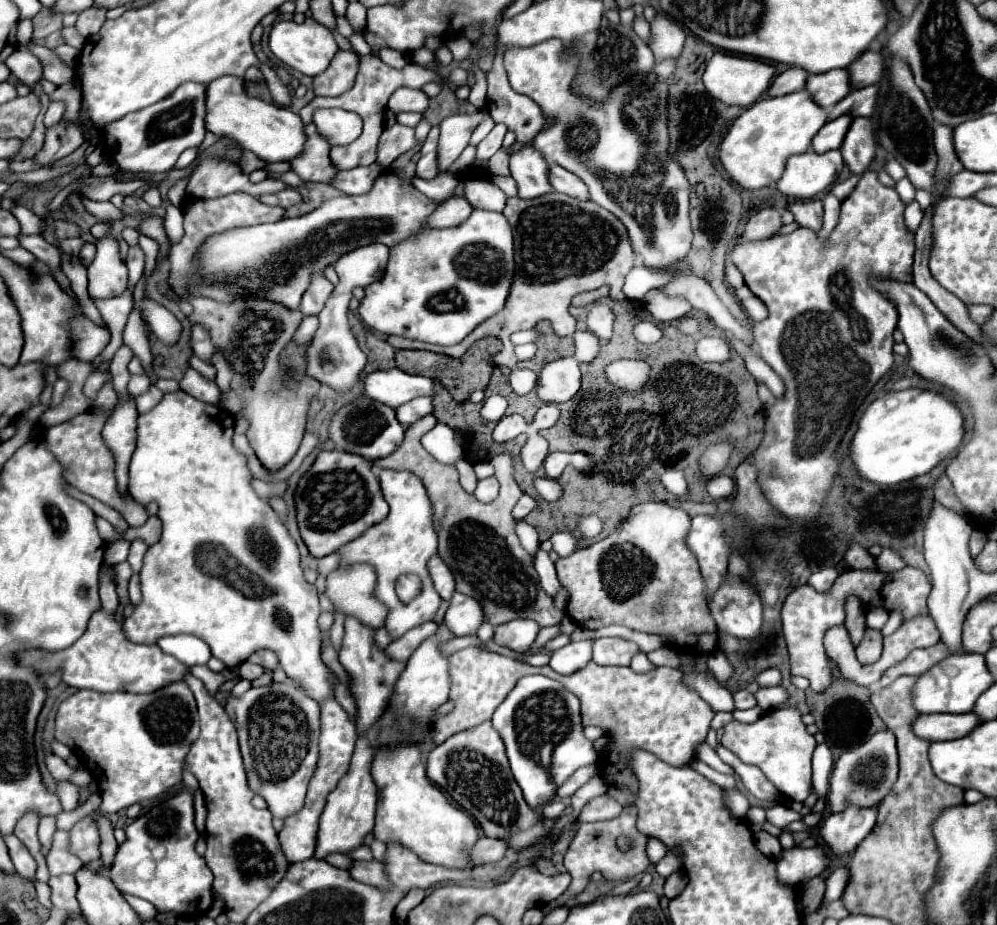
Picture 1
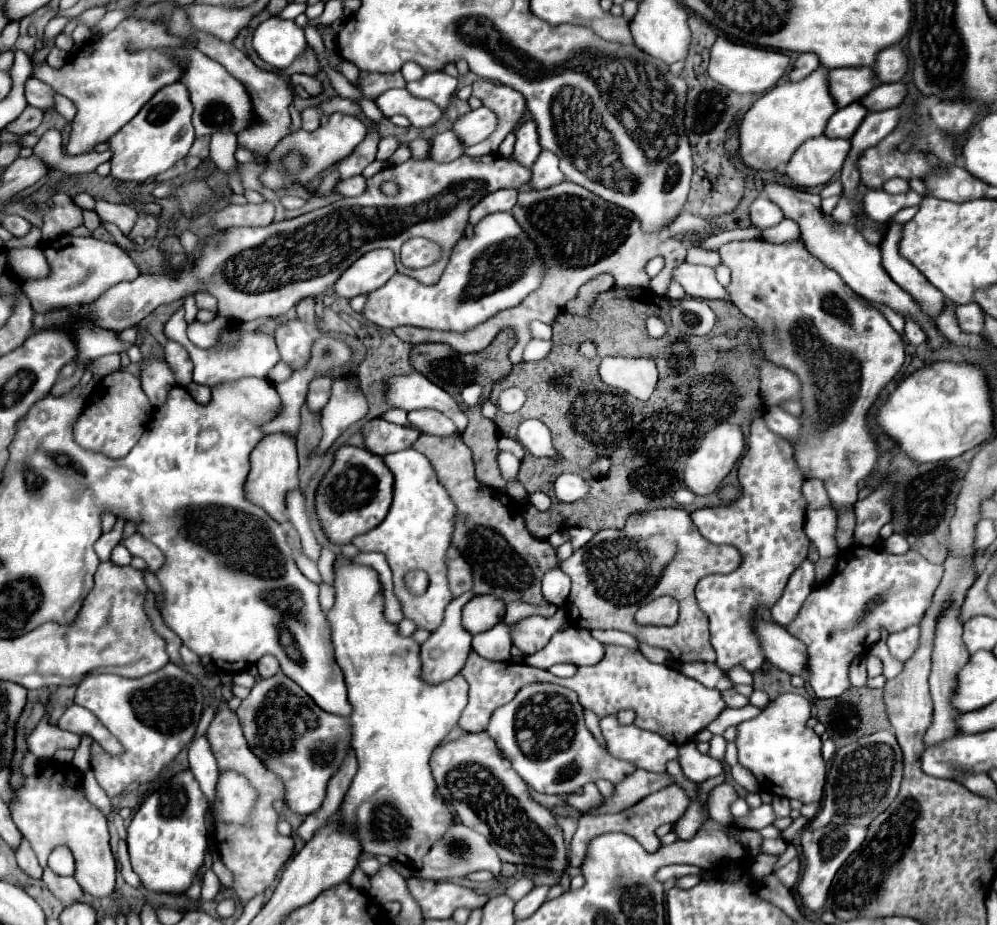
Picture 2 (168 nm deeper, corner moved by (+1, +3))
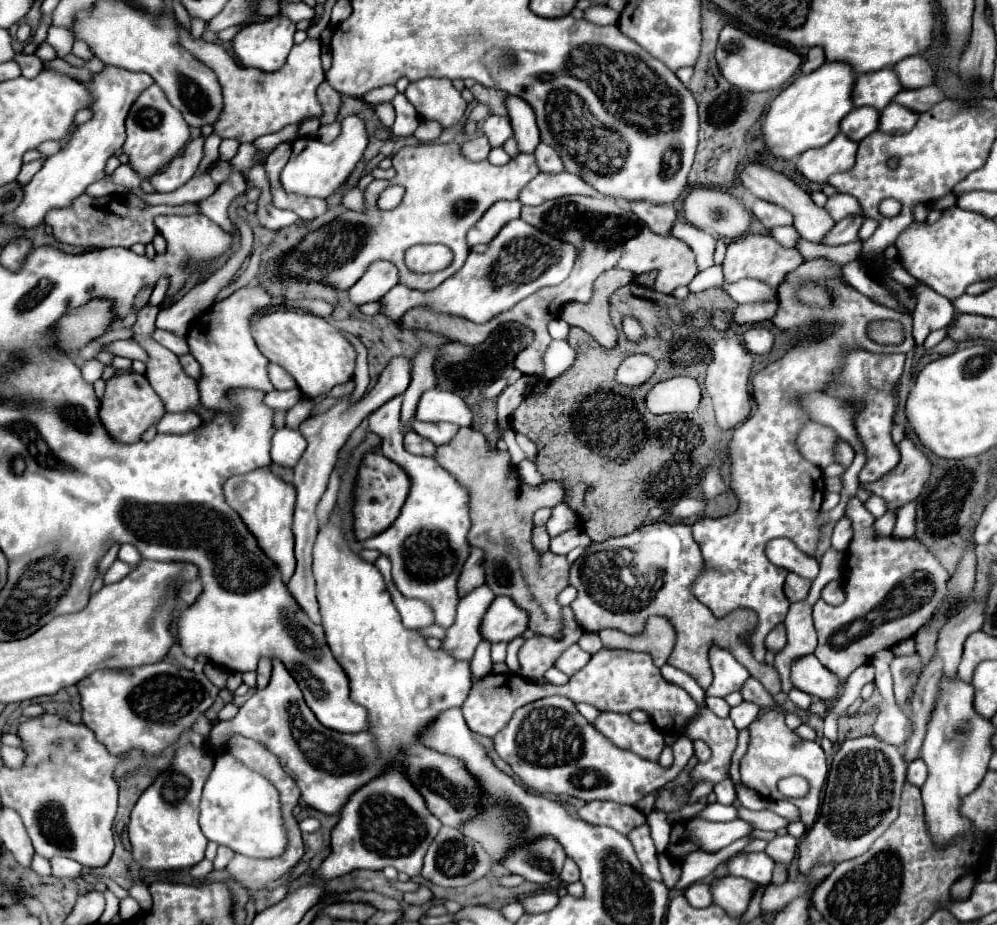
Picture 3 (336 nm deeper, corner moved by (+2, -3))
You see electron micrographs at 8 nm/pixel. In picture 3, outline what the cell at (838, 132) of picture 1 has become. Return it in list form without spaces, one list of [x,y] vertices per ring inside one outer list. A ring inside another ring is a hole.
[[[854,108],[850,116],[842,118],[840,132],[854,142],[860,142],[878,128],[880,112],[876,108]]]

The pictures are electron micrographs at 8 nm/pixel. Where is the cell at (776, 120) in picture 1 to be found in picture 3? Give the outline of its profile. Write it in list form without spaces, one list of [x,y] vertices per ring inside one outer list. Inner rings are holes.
[[[826,62],[818,72],[810,76],[798,76],[788,88],[784,88],[770,104],[760,132],[766,148],[782,160],[792,160],[808,148],[828,144],[838,134],[840,120],[854,108],[850,94],[854,86],[854,72],[842,62]]]

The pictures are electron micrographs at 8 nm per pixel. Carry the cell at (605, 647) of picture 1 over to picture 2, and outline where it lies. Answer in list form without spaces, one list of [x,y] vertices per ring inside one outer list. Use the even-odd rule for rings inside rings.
[[[571,626],[563,632],[557,632],[543,650],[535,652],[533,656],[527,656],[525,664],[547,670],[553,664],[589,666],[597,664],[601,658],[603,644],[597,642],[589,630]]]

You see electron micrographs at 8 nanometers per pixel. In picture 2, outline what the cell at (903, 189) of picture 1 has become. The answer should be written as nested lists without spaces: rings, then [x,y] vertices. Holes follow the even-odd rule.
[[[867,190],[863,194],[863,208],[867,212],[867,216],[875,222],[889,222],[891,216],[895,216],[901,208],[905,206],[919,206],[921,204],[921,196],[913,190],[909,190],[907,194],[887,194],[883,190]]]

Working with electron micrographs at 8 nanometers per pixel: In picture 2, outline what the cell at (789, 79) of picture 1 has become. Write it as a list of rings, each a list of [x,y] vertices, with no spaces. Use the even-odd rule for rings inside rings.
[[[801,54],[801,56],[795,60],[793,70],[789,72],[789,80],[793,80],[793,82],[803,80],[803,78],[809,76],[811,72],[815,72],[819,66],[821,66],[821,62],[815,58],[815,54]]]

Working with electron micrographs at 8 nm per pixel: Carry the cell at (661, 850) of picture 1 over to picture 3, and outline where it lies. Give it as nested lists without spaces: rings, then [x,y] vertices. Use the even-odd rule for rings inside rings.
[[[652,812],[652,814],[648,816],[648,824],[650,824],[652,840],[654,840],[654,844],[656,844],[658,854],[666,852],[668,842],[670,842],[670,832],[672,832],[672,824],[668,822],[668,816],[662,814],[662,812]]]

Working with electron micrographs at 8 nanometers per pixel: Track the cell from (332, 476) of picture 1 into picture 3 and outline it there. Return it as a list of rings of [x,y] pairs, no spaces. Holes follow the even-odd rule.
[[[368,452],[362,456],[362,462],[358,466],[358,474],[356,474],[356,482],[354,482],[354,508],[352,508],[352,516],[354,516],[354,538],[358,542],[380,534],[382,530],[386,530],[400,514],[400,508],[406,500],[408,494],[408,476],[404,474],[404,470],[390,462],[386,456],[382,454],[374,454]]]

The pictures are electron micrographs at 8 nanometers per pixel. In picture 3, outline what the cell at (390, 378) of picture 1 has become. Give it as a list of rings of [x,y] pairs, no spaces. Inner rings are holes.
[[[434,388],[422,394],[416,418],[422,422],[452,422],[458,426],[470,426],[472,412],[460,396]]]

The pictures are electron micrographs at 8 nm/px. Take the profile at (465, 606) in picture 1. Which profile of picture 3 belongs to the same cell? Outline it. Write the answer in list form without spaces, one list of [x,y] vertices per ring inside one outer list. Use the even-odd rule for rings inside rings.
[[[496,598],[480,624],[480,636],[488,642],[510,642],[524,630],[526,614],[510,598]]]

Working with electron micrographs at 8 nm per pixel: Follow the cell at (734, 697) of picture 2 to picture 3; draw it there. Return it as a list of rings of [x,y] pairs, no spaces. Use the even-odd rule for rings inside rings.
[[[706,698],[706,706],[708,706],[714,714],[718,714],[718,716],[722,716],[722,718],[726,718],[726,716],[730,714],[730,704],[728,704],[724,698]]]

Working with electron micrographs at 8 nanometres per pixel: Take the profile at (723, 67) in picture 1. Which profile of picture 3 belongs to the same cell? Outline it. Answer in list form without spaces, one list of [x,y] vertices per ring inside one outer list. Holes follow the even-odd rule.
[[[726,24],[724,30],[720,32],[720,40],[716,48],[716,62],[718,62],[720,74],[732,86],[744,88],[748,92],[766,92],[766,90],[782,88],[792,78],[792,74],[800,66],[800,56],[784,46],[776,46],[772,42],[752,38],[740,28]]]

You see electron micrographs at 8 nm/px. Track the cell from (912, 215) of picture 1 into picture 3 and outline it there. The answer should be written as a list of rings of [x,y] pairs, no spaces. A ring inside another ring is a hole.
[[[918,284],[910,288],[916,298],[916,308],[912,312],[914,318],[914,330],[912,336],[916,344],[924,344],[930,332],[946,328],[950,320],[954,318],[954,306],[950,300],[934,292],[926,284]]]

